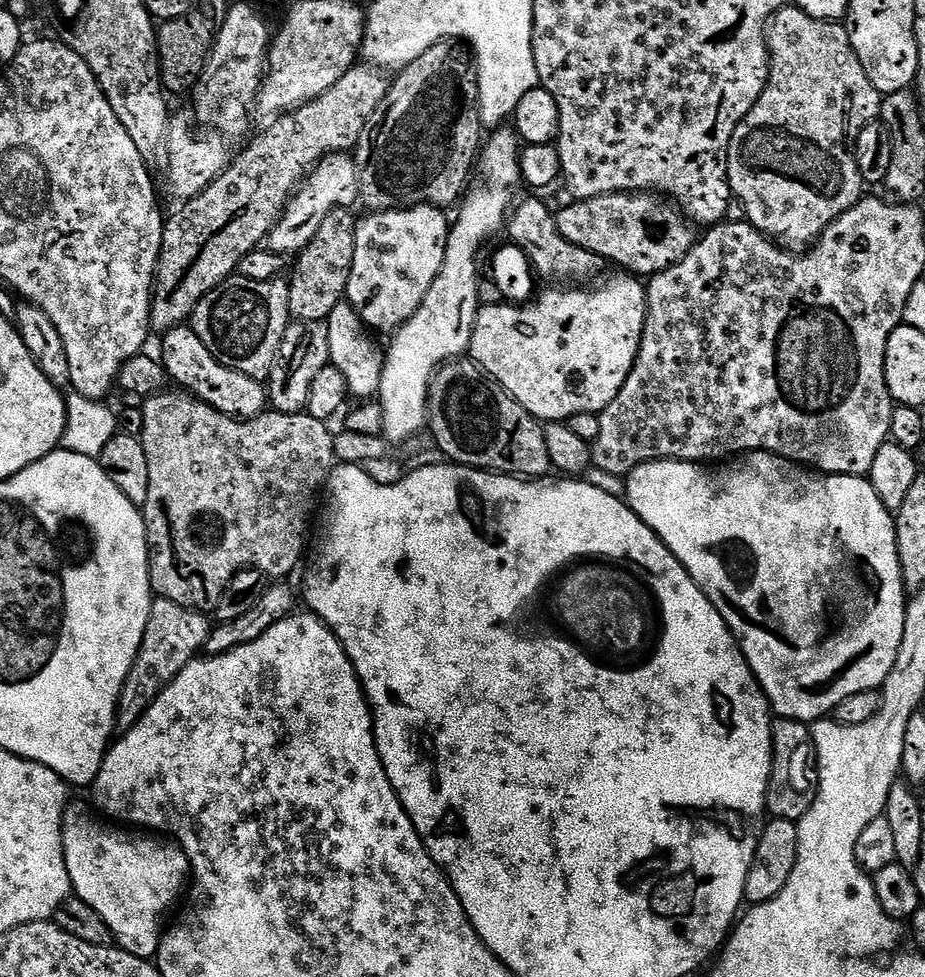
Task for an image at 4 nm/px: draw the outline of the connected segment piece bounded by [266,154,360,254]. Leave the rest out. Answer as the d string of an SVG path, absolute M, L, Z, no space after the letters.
M348 154L326 156L312 169L307 180L300 185L295 196L288 202L283 216L269 232L266 241L271 251L281 254L299 254L305 246L318 234L322 222L326 222L326 214L336 208L351 209L360 199L360 183L355 159Z

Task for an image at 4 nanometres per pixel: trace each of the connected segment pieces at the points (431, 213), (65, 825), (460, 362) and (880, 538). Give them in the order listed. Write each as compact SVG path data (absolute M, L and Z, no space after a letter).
M419 204L414 208L372 212L357 223L346 303L373 333L396 333L422 306L428 288L444 265L450 231L448 215L433 204Z
M69 803L62 818L62 846L75 899L98 910L122 951L152 960L166 928L164 915L189 883L188 855L171 839L96 820L97 813L89 808Z
M457 358L448 361L439 372L432 378L432 385L428 387L428 422L427 427L432 428L432 436L436 439L436 444L445 452L447 459L454 464L464 464L467 468L482 468L485 472L498 472L505 476L518 476L521 478L544 478L553 471L550 462L550 454L546 454L546 438L544 437L544 429L541 421L527 412L518 401L516 401L508 391L491 380L478 365L470 358Z
M749 452L729 459L727 462L713 463L711 466L704 462L690 460L651 460L648 464L639 464L633 472L629 472L626 483L628 483L628 496L626 495L628 507L632 508L634 514L638 514L638 518L642 518L642 522L646 522L646 526L650 526L650 530L654 530L657 538L676 555L678 562L682 562L682 566L692 575L692 581L702 589L706 598L710 598L710 602L716 607L718 614L722 614L726 626L736 635L736 640L740 643L744 657L748 660L749 666L752 667L752 673L756 676L760 689L768 695L769 705L777 717L805 722L823 720L829 714L835 713L838 702L843 702L845 698L863 692L874 692L882 688L890 670L894 670L894 662L898 658L898 650L902 646L902 634L906 626L908 605L906 603L904 579L902 578L902 566L900 565L898 546L896 545L896 522L893 513L889 512L886 506L882 506L882 498L878 498L871 480L863 476L833 476L827 472L818 472L803 464L795 464L792 460L775 456L772 452Z

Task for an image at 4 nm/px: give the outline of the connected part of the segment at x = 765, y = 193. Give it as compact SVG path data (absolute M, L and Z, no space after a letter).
M795 6L781 8L770 21L770 27L766 33L770 57L768 87L761 94L759 102L753 106L752 113L736 129L736 139L733 140L728 153L728 181L732 187L733 197L744 207L744 212L748 215L745 216L747 223L777 242L789 240L792 244L809 243L808 245L811 245L813 241L824 235L829 224L835 222L844 212L849 212L855 204L859 204L865 195L866 185L860 176L854 149L856 139L860 137L860 132L865 126L877 123L882 97L880 91L870 82L870 78L866 78L866 70L862 70L862 62L858 62L858 54L854 54L854 46L848 34L849 29L843 23L810 18L810 14L806 14L801 8Z

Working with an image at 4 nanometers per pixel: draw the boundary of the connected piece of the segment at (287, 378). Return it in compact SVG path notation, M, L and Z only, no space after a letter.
M289 323L280 352L276 356L276 365L272 367L266 381L268 400L272 403L269 405L282 414L304 412L308 407L310 386L314 386L314 378L318 378L318 370L329 367L329 364L327 323Z

